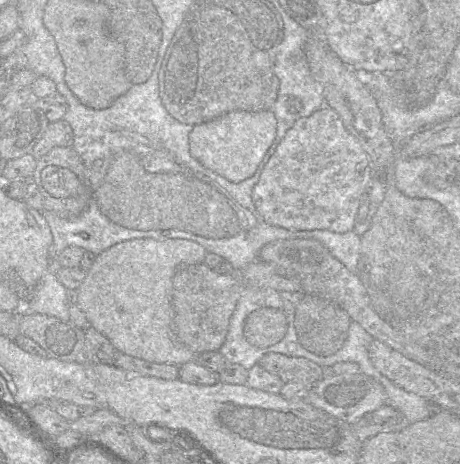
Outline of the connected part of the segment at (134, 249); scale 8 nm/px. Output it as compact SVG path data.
M137 238L118 243L96 255L81 285L71 293L74 302L85 314L89 324L107 337L114 348L126 355L154 363L182 365L195 360L196 354L179 341L173 332L173 277L178 269L204 263L207 250L195 241Z

